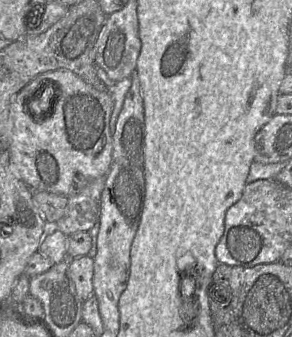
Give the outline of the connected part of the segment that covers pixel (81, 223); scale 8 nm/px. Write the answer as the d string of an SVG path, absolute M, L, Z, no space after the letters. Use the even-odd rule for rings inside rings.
M106 176L94 179L79 193L68 198L66 213L57 222L57 229L66 236L79 231L89 231L98 221L101 209L101 194Z

